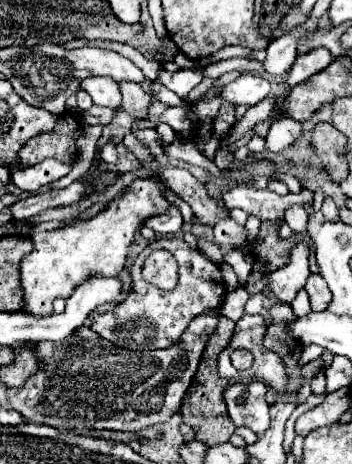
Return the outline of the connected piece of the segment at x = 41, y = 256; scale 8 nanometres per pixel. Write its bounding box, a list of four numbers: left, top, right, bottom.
[20,177,172,317]

